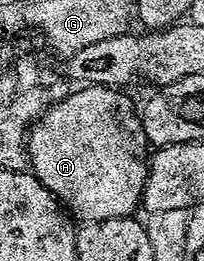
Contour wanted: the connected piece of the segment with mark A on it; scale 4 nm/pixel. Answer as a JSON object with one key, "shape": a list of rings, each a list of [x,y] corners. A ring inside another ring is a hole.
{"shape":[[[87,84],[81,85],[76,88],[73,94],[65,96],[61,102],[56,102],[47,107],[44,113],[32,123],[32,129],[28,131],[26,139],[26,162],[30,167],[30,172],[33,174],[41,184],[56,197],[57,202],[61,207],[77,223],[87,224],[90,222],[101,222],[102,220],[114,220],[115,218],[126,218],[135,215],[138,207],[141,205],[144,193],[144,180],[148,175],[148,159],[150,157],[150,143],[147,136],[144,135],[144,129],[140,123],[140,114],[132,107],[132,102],[127,98],[127,93],[121,92],[119,89],[110,86],[90,86]]]}

